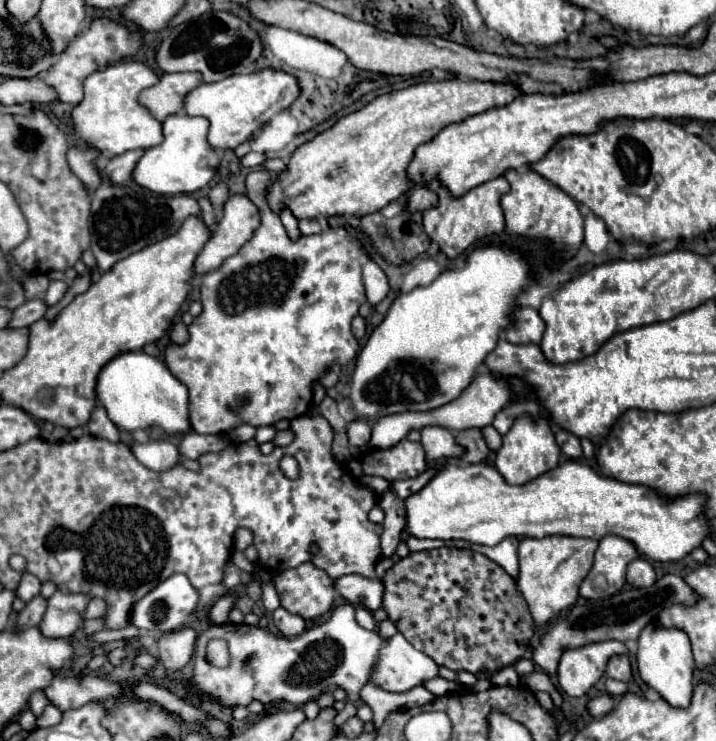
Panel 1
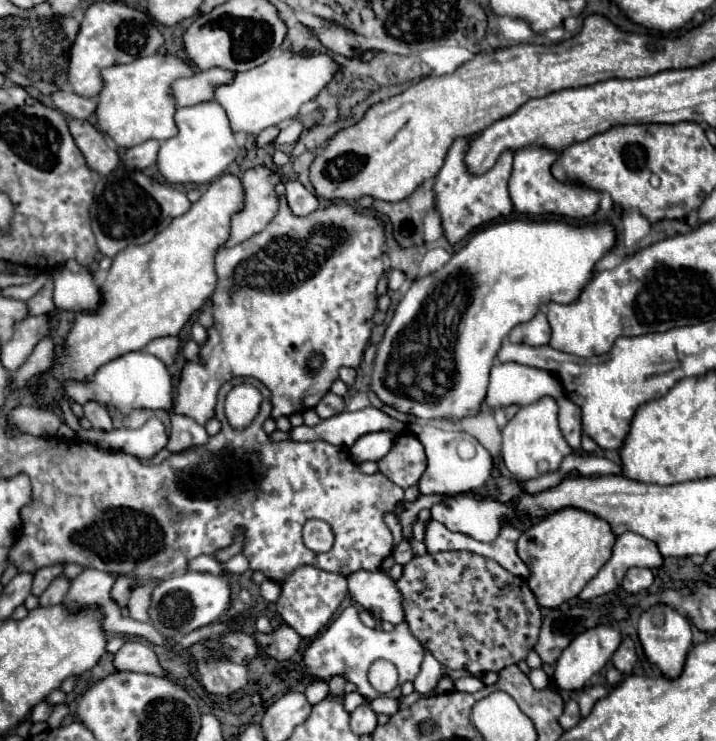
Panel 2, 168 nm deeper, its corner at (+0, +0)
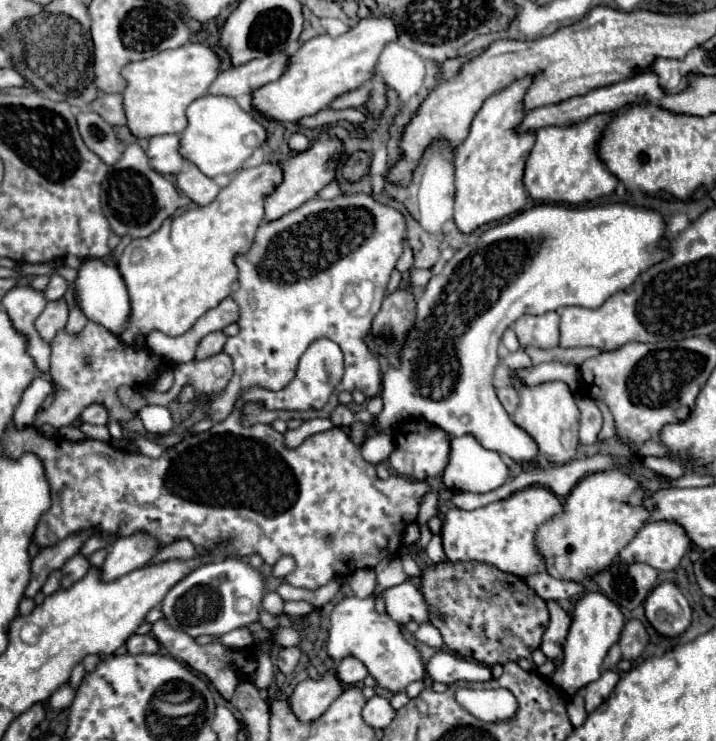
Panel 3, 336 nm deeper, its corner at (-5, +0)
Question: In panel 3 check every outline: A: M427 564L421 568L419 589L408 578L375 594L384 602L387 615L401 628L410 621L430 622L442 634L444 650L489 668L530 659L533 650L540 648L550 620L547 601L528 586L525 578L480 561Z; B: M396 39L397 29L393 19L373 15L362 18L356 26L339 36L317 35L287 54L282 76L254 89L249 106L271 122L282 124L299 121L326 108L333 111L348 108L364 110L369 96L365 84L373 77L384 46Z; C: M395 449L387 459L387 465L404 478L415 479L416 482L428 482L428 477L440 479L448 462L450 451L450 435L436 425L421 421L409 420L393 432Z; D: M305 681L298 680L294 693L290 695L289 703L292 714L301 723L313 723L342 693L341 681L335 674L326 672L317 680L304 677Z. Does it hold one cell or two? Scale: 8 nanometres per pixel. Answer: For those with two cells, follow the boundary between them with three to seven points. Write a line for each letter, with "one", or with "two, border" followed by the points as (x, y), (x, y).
A: two, border (419, 589), (426, 605), (429, 621)
B: two, border (364, 86), (360, 85), (336, 96), (327, 105), (328, 107)
C: one
D: one

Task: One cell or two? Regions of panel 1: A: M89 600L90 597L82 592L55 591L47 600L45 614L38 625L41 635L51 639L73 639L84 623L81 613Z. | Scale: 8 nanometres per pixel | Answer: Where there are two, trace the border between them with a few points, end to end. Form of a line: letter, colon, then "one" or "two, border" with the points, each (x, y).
A: one

